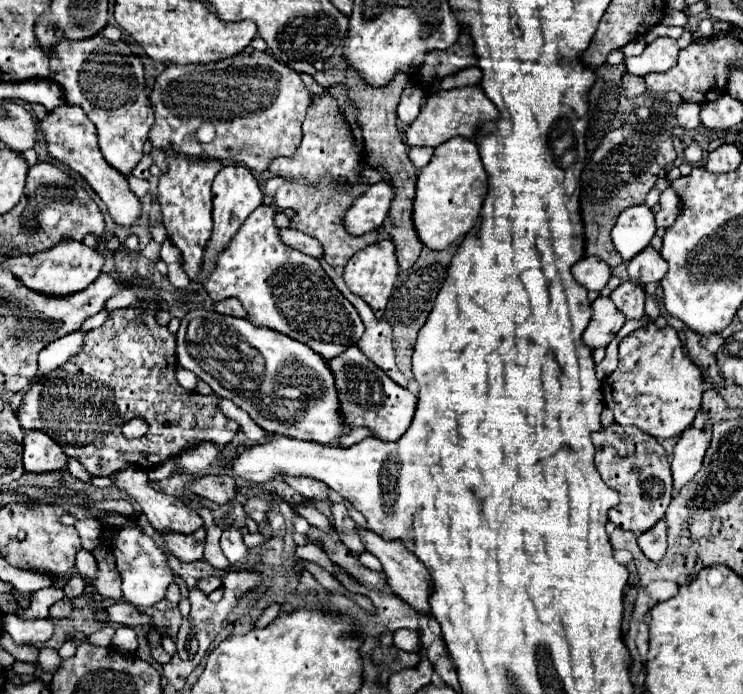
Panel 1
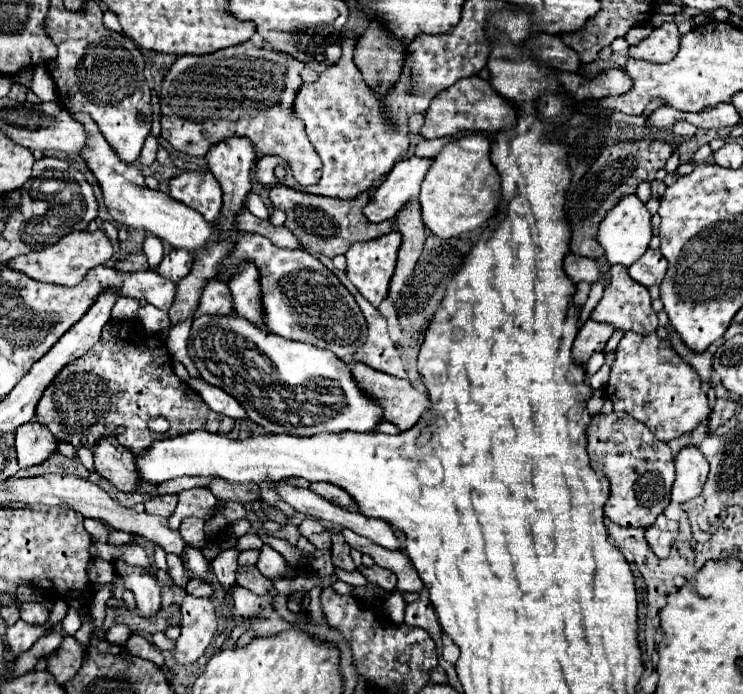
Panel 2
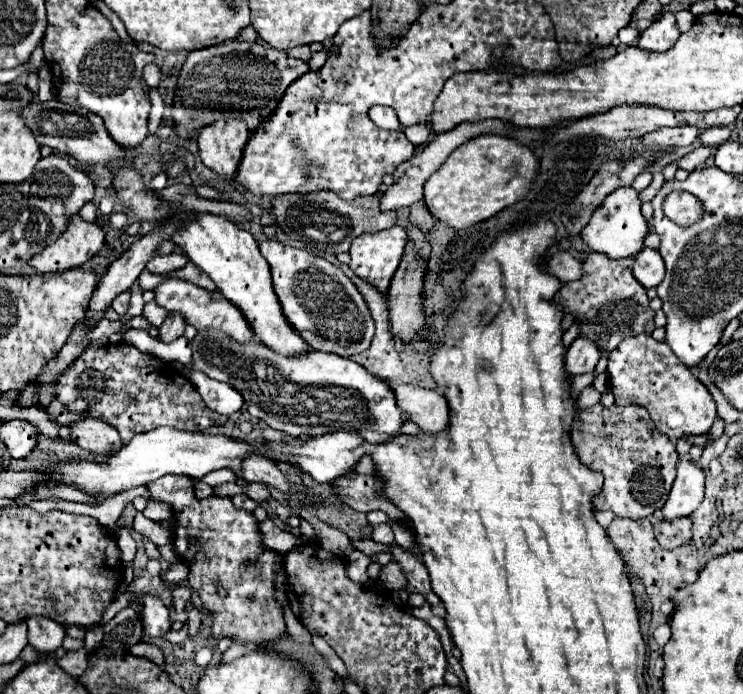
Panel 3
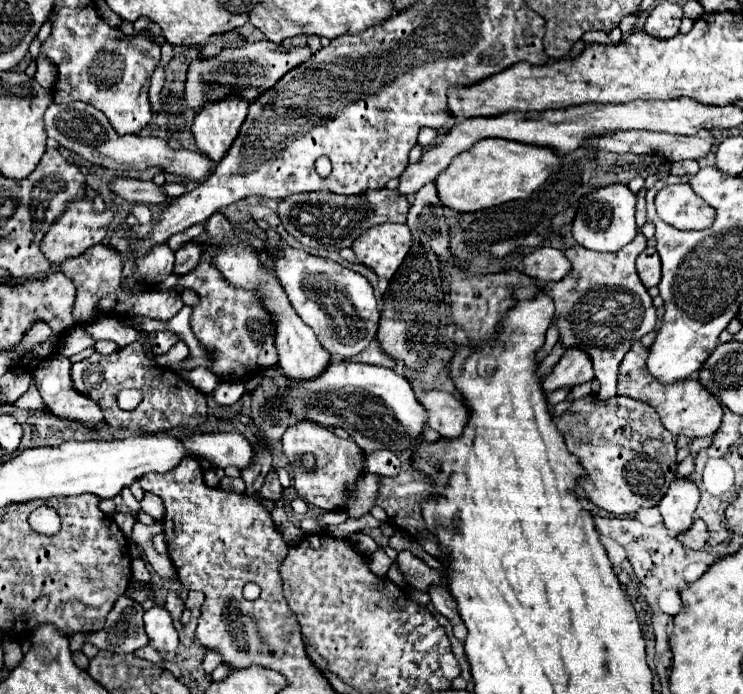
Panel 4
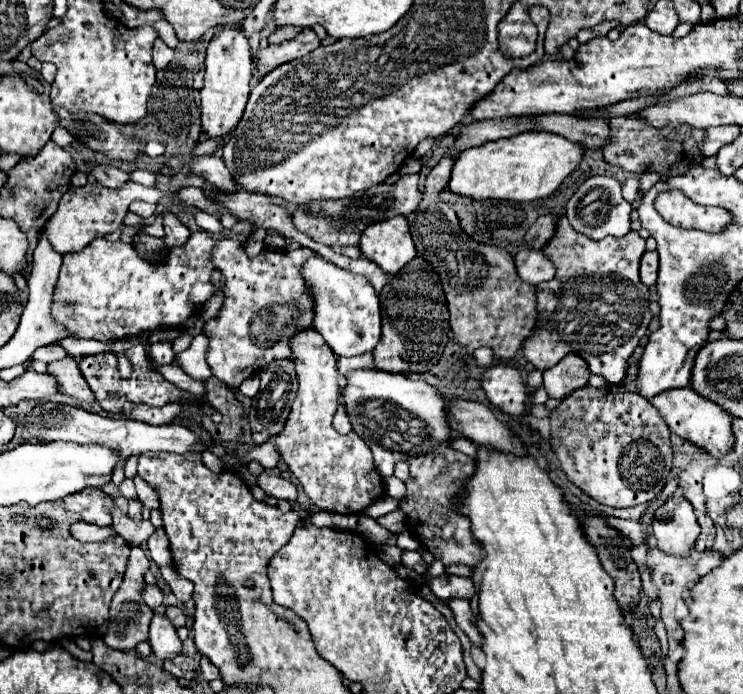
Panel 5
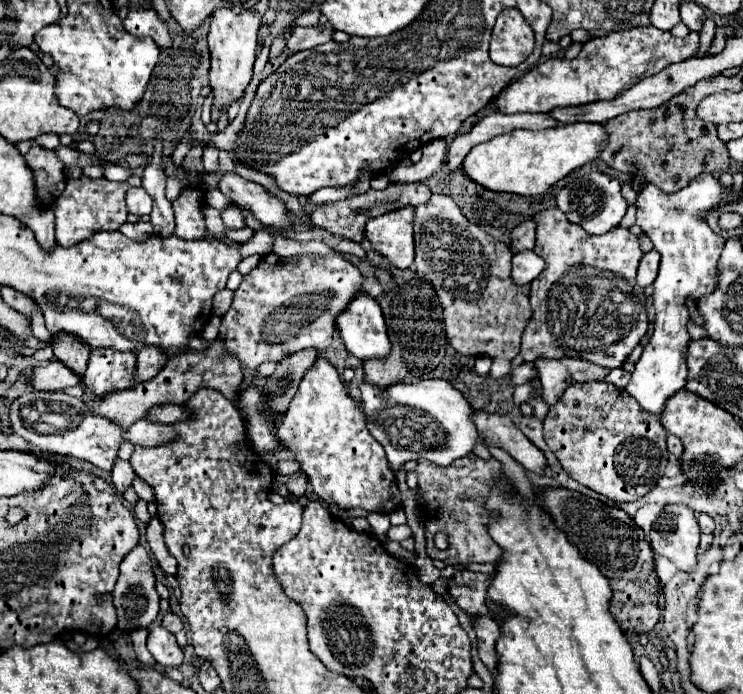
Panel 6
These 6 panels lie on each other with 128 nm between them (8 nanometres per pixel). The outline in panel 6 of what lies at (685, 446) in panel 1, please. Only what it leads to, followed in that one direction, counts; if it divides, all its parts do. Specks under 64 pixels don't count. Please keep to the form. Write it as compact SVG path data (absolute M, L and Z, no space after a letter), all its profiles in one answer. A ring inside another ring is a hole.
M668 504L650 538L652 550L672 560L678 570L692 570L696 566L700 526L686 504Z

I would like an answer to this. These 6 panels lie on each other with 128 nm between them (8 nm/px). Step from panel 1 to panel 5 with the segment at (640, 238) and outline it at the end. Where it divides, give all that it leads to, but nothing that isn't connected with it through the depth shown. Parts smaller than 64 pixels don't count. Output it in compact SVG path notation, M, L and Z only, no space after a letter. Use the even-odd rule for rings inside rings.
M592 176L590 180L586 180L566 206L566 218L572 228L578 234L588 236L590 240L602 240L606 236L626 236L630 232L630 212L632 206L620 194L620 182L608 176Z

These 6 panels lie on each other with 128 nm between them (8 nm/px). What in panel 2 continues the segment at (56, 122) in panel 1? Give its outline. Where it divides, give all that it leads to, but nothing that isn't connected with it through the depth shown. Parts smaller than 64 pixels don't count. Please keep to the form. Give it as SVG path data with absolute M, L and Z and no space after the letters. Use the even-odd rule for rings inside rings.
M78 112L78 114L72 114L72 118L80 124L84 124L84 130L88 134L86 146L80 152L80 156L86 162L86 166L90 168L90 172L96 176L96 180L102 188L102 194L104 194L104 204L106 204L112 220L122 226L126 224L128 228L144 228L144 230L152 232L154 236L158 236L160 240L170 242L174 248L186 248L192 254L202 252L204 246L208 244L208 236L214 232L214 224L208 224L196 210L172 200L168 194L146 188L142 170L132 164L130 166L124 164L116 156L116 152L112 152L110 144L106 144L106 138L102 136L96 122L88 114Z

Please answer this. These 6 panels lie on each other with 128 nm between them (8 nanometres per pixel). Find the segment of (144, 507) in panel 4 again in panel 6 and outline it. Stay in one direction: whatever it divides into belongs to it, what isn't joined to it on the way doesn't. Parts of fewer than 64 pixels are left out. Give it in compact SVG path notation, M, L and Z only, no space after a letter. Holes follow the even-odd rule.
M134 478L134 484L132 484L132 488L136 490L136 494L144 500L144 502L154 502L154 490L142 480L142 478Z

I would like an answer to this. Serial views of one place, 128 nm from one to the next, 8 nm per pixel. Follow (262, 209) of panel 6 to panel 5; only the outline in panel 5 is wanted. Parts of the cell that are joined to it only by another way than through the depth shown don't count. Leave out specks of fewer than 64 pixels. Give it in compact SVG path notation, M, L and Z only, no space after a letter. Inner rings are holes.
M196 156L190 160L190 172L194 176L202 176L206 182L222 188L222 190L228 190L228 192L234 192L236 190L236 184L232 184L232 176L228 172L228 168L224 166L224 162L218 158L218 156Z

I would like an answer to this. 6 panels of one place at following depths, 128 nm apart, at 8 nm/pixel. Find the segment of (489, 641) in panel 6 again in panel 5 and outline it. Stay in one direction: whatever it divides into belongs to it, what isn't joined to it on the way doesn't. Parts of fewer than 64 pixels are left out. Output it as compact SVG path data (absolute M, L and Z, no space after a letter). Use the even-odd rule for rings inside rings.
M452 598L446 602L448 608L454 612L454 618L458 622L458 626L462 628L462 632L470 638L472 644L480 646L480 632L476 628L476 622L474 622L474 614L470 610L470 604L466 598Z

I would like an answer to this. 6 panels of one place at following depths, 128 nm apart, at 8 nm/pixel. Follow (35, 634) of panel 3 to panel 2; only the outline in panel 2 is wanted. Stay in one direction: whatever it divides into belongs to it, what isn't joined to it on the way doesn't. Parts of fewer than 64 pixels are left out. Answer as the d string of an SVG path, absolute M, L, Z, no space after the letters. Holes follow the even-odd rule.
M38 602L20 604L20 618L28 624L44 624L48 620L48 608Z

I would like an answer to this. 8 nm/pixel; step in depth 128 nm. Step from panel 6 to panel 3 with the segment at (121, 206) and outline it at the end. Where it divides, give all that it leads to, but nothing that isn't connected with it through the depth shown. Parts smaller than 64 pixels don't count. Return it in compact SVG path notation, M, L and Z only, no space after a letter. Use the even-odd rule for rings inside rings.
M80 216L72 220L64 236L44 248L28 262L40 274L60 274L94 258L104 246L104 230L98 224L84 222Z

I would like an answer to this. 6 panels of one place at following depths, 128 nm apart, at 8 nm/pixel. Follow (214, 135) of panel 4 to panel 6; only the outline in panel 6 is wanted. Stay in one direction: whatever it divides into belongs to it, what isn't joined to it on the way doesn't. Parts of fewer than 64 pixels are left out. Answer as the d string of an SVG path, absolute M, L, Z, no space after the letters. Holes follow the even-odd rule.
M216 10L212 14L212 24L210 24L210 30L208 30L208 48L210 48L210 74L208 74L208 80L210 80L210 92L214 96L212 100L212 122L218 122L220 116L222 116L222 110L228 108L232 102L240 100L250 78L252 78L252 66L254 66L254 60L256 60L256 34L258 34L258 28L262 24L262 18L256 16L256 12L252 10L246 10L244 14L234 14L230 10Z

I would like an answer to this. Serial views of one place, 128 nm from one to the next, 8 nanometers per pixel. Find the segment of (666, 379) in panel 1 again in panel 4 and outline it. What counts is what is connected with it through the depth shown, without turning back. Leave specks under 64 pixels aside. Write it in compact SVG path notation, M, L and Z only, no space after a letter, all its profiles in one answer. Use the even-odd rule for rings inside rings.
M640 340L632 344L632 348L626 352L624 360L620 362L620 376L618 376L618 394L620 396L630 396L634 400L642 400L650 404L658 416L662 426L672 432L674 436L688 436L688 438L698 438L698 436L712 436L722 424L722 406L720 402L696 380L680 380L676 384L660 384L654 378L648 378L648 368L646 368L646 358L648 358L646 346L642 346Z

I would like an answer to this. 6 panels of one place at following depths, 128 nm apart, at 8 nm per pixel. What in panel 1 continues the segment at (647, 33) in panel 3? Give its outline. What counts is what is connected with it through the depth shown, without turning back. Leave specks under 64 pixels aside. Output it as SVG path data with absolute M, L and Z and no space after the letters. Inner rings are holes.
M660 38L646 46L646 50L640 56L626 58L626 68L630 74L646 76L650 72L666 72L670 70L678 60L678 44L676 40Z

